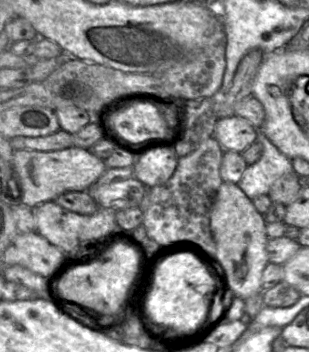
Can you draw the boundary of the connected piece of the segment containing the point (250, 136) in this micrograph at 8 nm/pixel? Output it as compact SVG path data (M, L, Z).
M233 115L217 120L214 137L225 151L242 153L257 141L258 132L249 121Z

